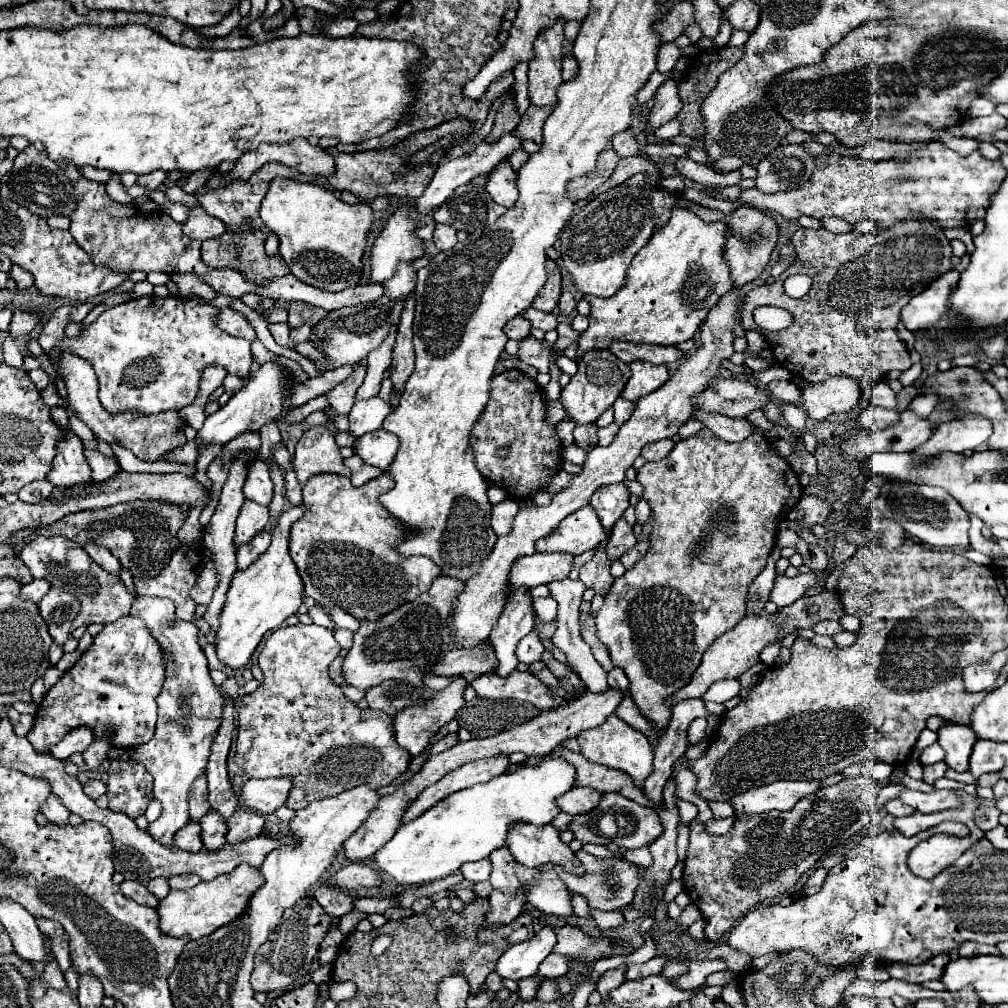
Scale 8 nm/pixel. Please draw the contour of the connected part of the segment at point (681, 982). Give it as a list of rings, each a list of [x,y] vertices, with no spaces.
[[[705,960],[705,962],[691,962],[689,964],[689,972],[677,978],[671,978],[673,986],[677,986],[679,990],[693,990],[701,984],[705,984],[705,978],[711,972],[719,972],[719,970],[727,970],[727,966],[723,964],[723,960]]]

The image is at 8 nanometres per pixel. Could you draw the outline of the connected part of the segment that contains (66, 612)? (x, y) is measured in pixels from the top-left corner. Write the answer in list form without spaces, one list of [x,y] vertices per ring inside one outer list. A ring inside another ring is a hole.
[[[51,588],[41,602],[37,604],[39,612],[43,616],[43,620],[47,622],[49,634],[51,638],[63,646],[69,638],[69,630],[71,630],[71,622],[75,620],[77,612],[79,612],[79,602],[77,598],[73,598],[73,594]]]

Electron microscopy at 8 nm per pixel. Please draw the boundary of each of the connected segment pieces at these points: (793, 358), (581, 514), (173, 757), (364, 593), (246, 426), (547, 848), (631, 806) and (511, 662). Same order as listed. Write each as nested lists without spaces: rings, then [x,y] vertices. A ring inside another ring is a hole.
[[[907,222],[907,224],[897,224],[895,228],[887,228],[887,230],[881,230],[881,232],[877,232],[877,234],[859,234],[859,232],[847,232],[847,234],[833,234],[833,232],[829,232],[829,230],[809,230],[809,228],[799,228],[795,234],[793,234],[793,246],[795,246],[795,252],[797,252],[797,258],[795,258],[795,262],[793,262],[793,266],[789,266],[773,284],[765,284],[765,286],[759,286],[759,288],[753,288],[747,296],[745,296],[745,300],[743,300],[743,310],[741,310],[741,326],[745,328],[745,330],[757,330],[757,332],[761,332],[761,328],[757,328],[755,326],[755,322],[753,322],[753,310],[757,308],[757,306],[763,306],[763,304],[769,304],[769,302],[775,302],[775,304],[771,304],[771,306],[781,306],[781,308],[785,308],[785,310],[789,310],[791,314],[793,314],[793,324],[787,328],[787,330],[781,330],[781,332],[763,332],[763,336],[767,338],[767,342],[771,344],[771,348],[773,348],[773,356],[777,358],[777,362],[783,366],[783,368],[787,368],[791,374],[797,374],[797,376],[801,376],[803,380],[807,380],[807,382],[825,382],[827,378],[831,378],[831,376],[851,376],[851,378],[855,378],[857,380],[857,384],[859,384],[859,388],[861,388],[861,398],[859,398],[859,404],[853,408],[853,410],[849,410],[849,412],[843,412],[843,414],[837,414],[837,416],[831,416],[829,420],[839,420],[839,422],[843,422],[843,420],[849,420],[849,418],[855,418],[855,416],[859,416],[861,414],[861,410],[865,410],[867,406],[869,406],[869,402],[871,402],[871,396],[873,396],[873,384],[877,382],[877,380],[881,380],[887,372],[891,372],[891,370],[907,370],[909,366],[911,366],[911,360],[909,360],[909,352],[907,352],[907,348],[905,348],[905,344],[901,342],[901,338],[897,336],[897,330],[895,330],[895,324],[899,322],[899,312],[901,312],[901,308],[915,296],[915,294],[919,294],[919,292],[923,292],[935,278],[939,278],[939,276],[943,276],[945,272],[949,272],[949,270],[953,270],[953,264],[951,264],[951,246],[949,246],[949,240],[943,236],[943,230],[937,226],[937,224],[933,224],[933,222]],[[793,274],[807,274],[811,280],[813,280],[813,286],[811,286],[811,290],[809,290],[809,294],[807,296],[803,296],[801,300],[793,300],[793,298],[789,298],[785,292],[783,292],[783,280],[787,280],[789,276],[793,276]]]
[[[585,506],[571,516],[567,516],[553,534],[535,542],[537,552],[563,552],[571,556],[579,556],[599,542],[607,540],[609,534],[601,526],[597,512],[591,506]]]
[[[137,596],[131,614],[141,616],[147,622],[149,632],[161,648],[165,650],[165,658],[169,658],[167,666],[167,680],[163,692],[157,696],[159,706],[159,720],[153,740],[147,744],[135,746],[129,750],[131,756],[115,756],[115,748],[107,752],[109,760],[131,760],[135,764],[143,764],[147,772],[155,778],[153,798],[157,798],[163,806],[163,814],[149,824],[147,832],[159,840],[161,844],[173,846],[173,834],[189,824],[189,794],[193,782],[205,774],[213,740],[221,726],[221,716],[227,700],[239,698],[239,684],[237,678],[227,678],[225,684],[217,686],[209,678],[207,658],[197,644],[199,628],[193,622],[177,622],[175,604],[169,598],[153,598],[153,596]]]
[[[385,472],[381,478],[375,478],[361,488],[355,488],[347,476],[337,474],[317,474],[311,476],[303,486],[303,508],[305,514],[291,526],[289,538],[289,554],[297,564],[297,570],[305,584],[305,596],[311,596],[325,608],[343,608],[357,620],[361,618],[377,618],[377,614],[387,614],[401,606],[401,602],[411,602],[421,592],[429,590],[431,582],[441,574],[439,566],[425,556],[401,558],[395,552],[395,544],[405,538],[405,528],[397,524],[393,516],[383,510],[379,504],[379,496],[393,488],[393,478]]]
[[[261,364],[261,368],[255,372],[255,376],[249,378],[247,386],[241,388],[225,406],[221,406],[215,414],[207,416],[203,428],[197,432],[197,436],[193,440],[187,440],[183,446],[171,450],[169,454],[165,454],[165,462],[173,462],[173,464],[187,464],[193,466],[199,458],[199,450],[203,446],[213,446],[213,444],[223,444],[229,442],[231,438],[235,438],[237,434],[245,432],[245,430],[259,430],[267,420],[275,420],[281,412],[281,404],[283,404],[283,396],[285,396],[285,388],[289,386],[287,382],[287,370],[279,364]]]
[[[515,822],[509,826],[507,846],[519,864],[537,868],[545,862],[573,866],[573,850],[559,840],[559,830],[551,824],[533,826]]]
[[[607,792],[603,794],[601,802],[597,808],[593,808],[591,812],[585,814],[577,814],[573,816],[573,820],[569,822],[569,832],[575,834],[575,840],[579,842],[593,842],[593,844],[617,844],[621,848],[641,848],[641,846],[649,846],[653,842],[653,838],[657,838],[657,834],[661,834],[661,822],[657,822],[657,812],[653,808],[641,806],[629,798],[623,798],[617,792]]]
[[[525,590],[525,594],[513,594],[513,598],[509,598],[507,608],[493,626],[489,642],[499,660],[495,674],[501,678],[507,678],[513,670],[517,670],[519,660],[515,656],[515,648],[519,640],[533,630],[533,616],[533,602]]]

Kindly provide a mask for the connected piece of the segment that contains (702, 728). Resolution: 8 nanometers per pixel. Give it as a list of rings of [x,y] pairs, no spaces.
[[[695,719],[688,728],[688,739],[690,744],[697,744],[703,738],[706,737],[706,727],[707,720],[706,719]]]

